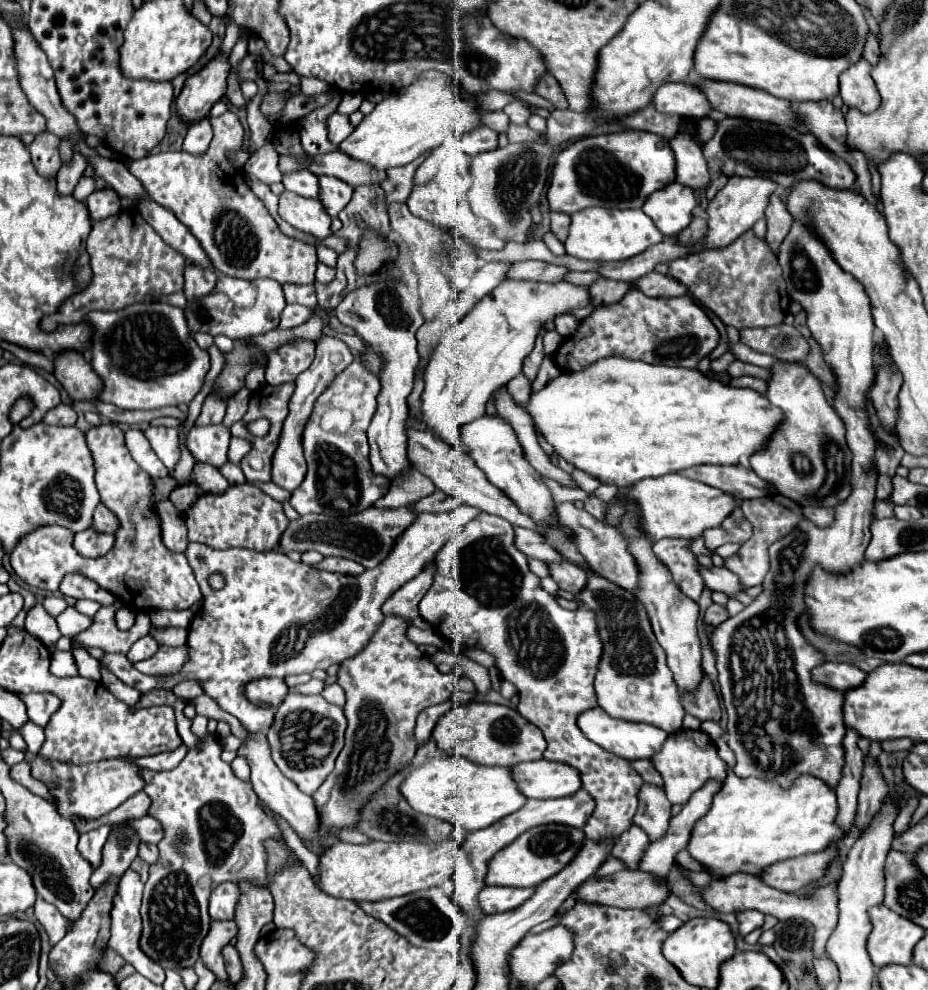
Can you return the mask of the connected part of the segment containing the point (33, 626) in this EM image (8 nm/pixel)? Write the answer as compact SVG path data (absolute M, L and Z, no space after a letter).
M37 602L33 608L29 608L25 618L25 630L33 632L33 636L39 638L45 646L53 646L61 638L55 618L45 610L43 602Z

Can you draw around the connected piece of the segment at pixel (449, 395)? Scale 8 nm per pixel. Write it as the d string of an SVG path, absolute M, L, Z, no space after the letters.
M503 280L493 292L483 296L461 322L451 326L443 342L435 348L429 366L425 368L425 390L421 410L425 424L431 426L449 444L459 444L463 424L485 414L485 404L493 390L521 374L523 360L531 354L535 338L547 320L571 314L577 308L591 304L589 286L571 282L533 282L533 280Z

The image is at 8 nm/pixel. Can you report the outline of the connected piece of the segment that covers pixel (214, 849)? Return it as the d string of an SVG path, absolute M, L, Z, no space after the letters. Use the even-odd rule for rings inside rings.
M153 690L143 694L141 702L133 708L159 704L175 706L179 736L183 744L189 746L189 754L169 772L141 770L145 780L143 790L153 800L149 814L163 824L165 838L157 844L159 860L149 866L149 880L143 890L143 930L139 946L165 970L181 972L183 968L193 968L201 958L199 948L211 926L211 916L207 912L209 896L215 886L223 882L249 882L269 888L269 852L265 842L287 842L277 822L261 808L251 780L237 778L231 764L221 760L219 740L209 734L205 744L201 748L197 746L199 740L189 730L191 720L183 716L183 698L169 690ZM181 838L185 838L185 844L177 848L175 842Z

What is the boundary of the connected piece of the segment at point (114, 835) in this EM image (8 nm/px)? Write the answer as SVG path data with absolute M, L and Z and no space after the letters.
M115 826L115 830L111 830L111 836L103 846L103 860L91 874L93 890L99 890L99 886L103 886L109 878L121 876L135 860L139 838L131 832L125 836L125 832L129 832L129 828Z

